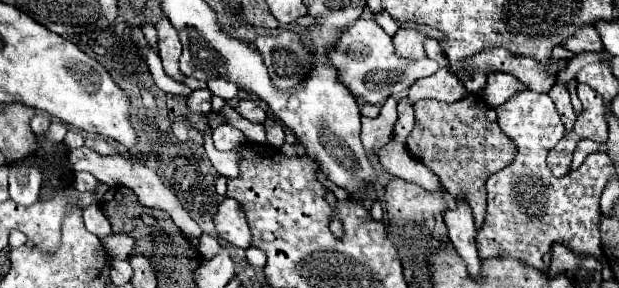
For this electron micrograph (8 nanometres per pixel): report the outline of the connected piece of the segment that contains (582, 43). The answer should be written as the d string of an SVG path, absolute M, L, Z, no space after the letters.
M583 27L563 43L571 53L603 53L603 43L595 27Z

